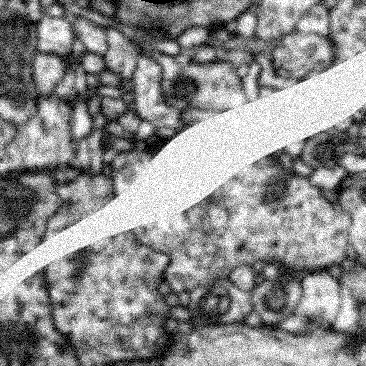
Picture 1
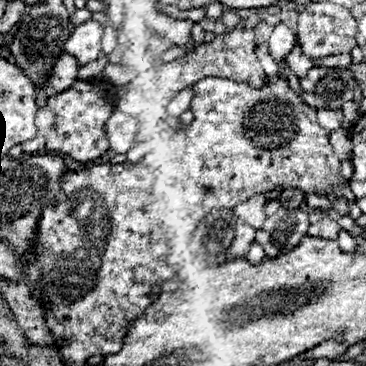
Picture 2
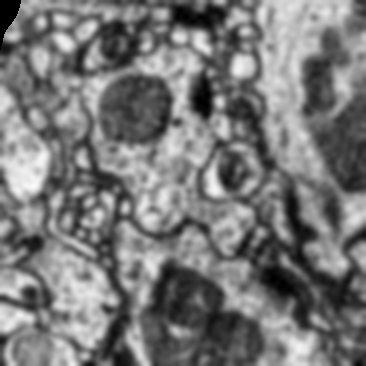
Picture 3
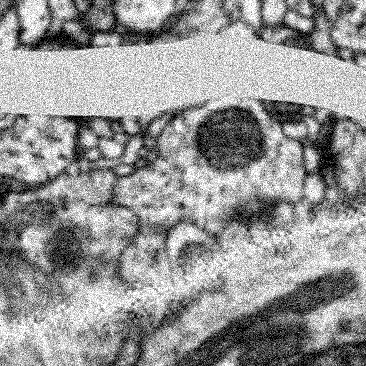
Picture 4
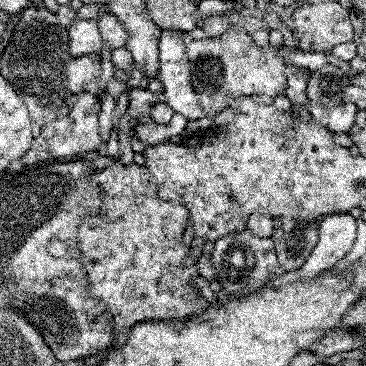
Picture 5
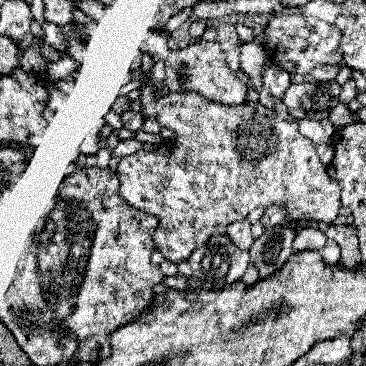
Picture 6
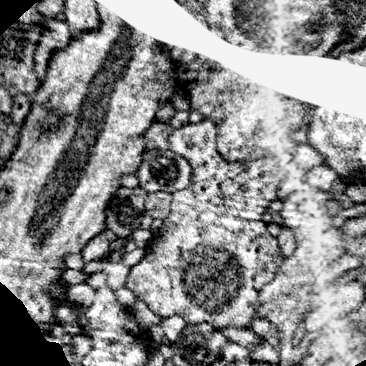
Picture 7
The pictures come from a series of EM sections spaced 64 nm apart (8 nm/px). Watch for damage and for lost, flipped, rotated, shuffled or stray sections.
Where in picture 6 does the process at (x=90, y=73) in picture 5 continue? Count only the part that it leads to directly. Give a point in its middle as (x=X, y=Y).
(x=6, y=56)

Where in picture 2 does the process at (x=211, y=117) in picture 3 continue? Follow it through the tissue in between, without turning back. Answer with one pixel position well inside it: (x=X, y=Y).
(x=253, y=212)

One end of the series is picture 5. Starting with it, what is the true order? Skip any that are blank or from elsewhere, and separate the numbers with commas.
5, 1, 6, 2, 7, 4, 3

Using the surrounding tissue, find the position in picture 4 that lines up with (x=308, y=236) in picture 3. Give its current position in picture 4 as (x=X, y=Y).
(x=176, y=344)

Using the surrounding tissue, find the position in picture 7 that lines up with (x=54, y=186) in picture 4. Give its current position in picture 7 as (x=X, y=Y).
(x=302, y=108)

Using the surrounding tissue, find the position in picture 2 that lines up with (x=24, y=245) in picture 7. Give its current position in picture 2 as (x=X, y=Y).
(x=360, y=285)

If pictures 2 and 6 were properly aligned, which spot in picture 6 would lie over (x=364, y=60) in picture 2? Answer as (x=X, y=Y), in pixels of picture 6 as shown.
(x=350, y=71)

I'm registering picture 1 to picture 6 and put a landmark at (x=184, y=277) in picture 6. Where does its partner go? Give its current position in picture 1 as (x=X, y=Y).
(x=184, y=310)

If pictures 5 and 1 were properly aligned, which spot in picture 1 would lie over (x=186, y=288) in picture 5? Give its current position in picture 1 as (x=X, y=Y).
(x=160, y=333)

